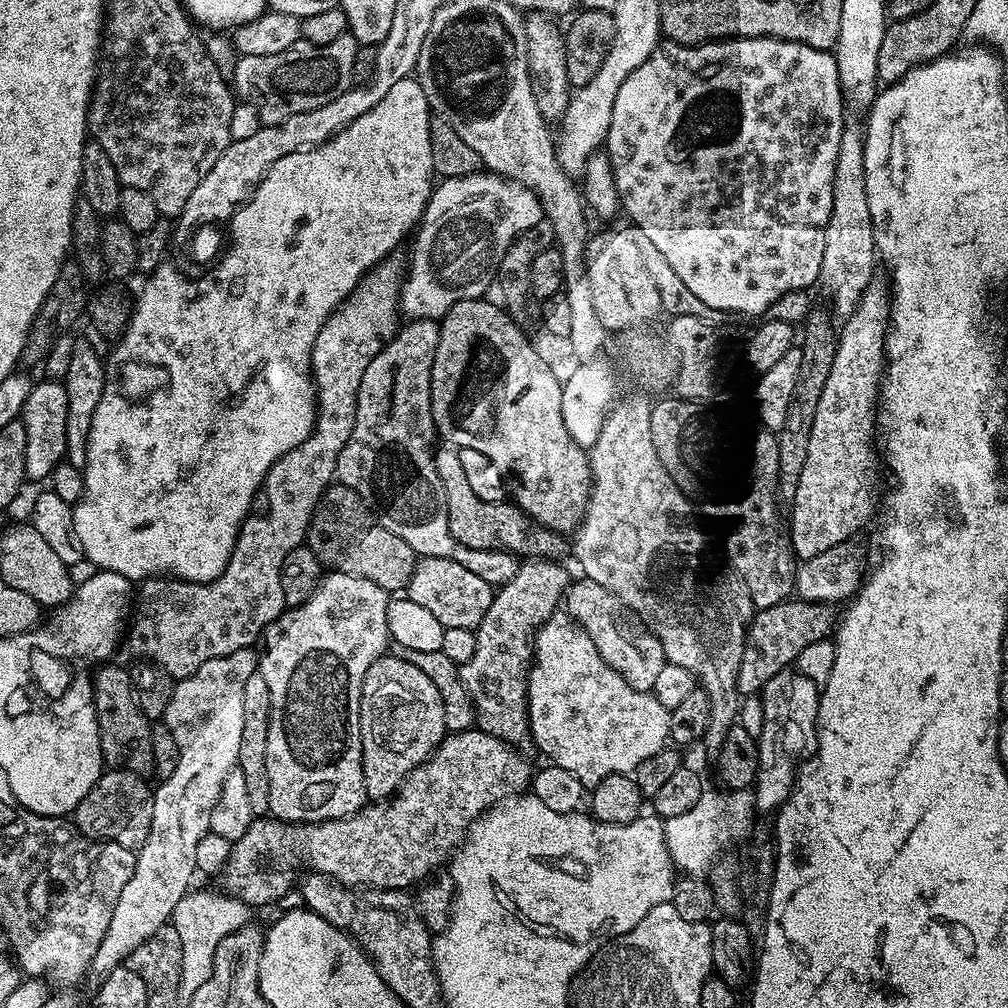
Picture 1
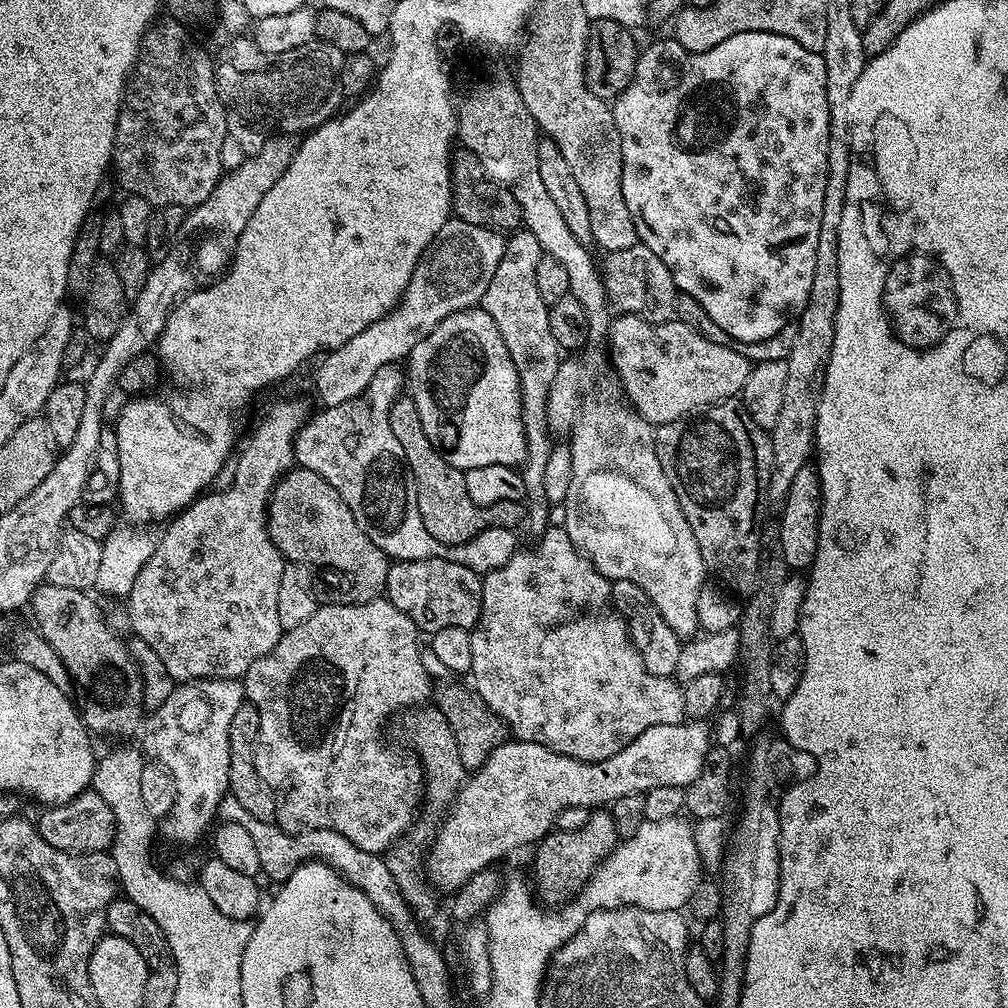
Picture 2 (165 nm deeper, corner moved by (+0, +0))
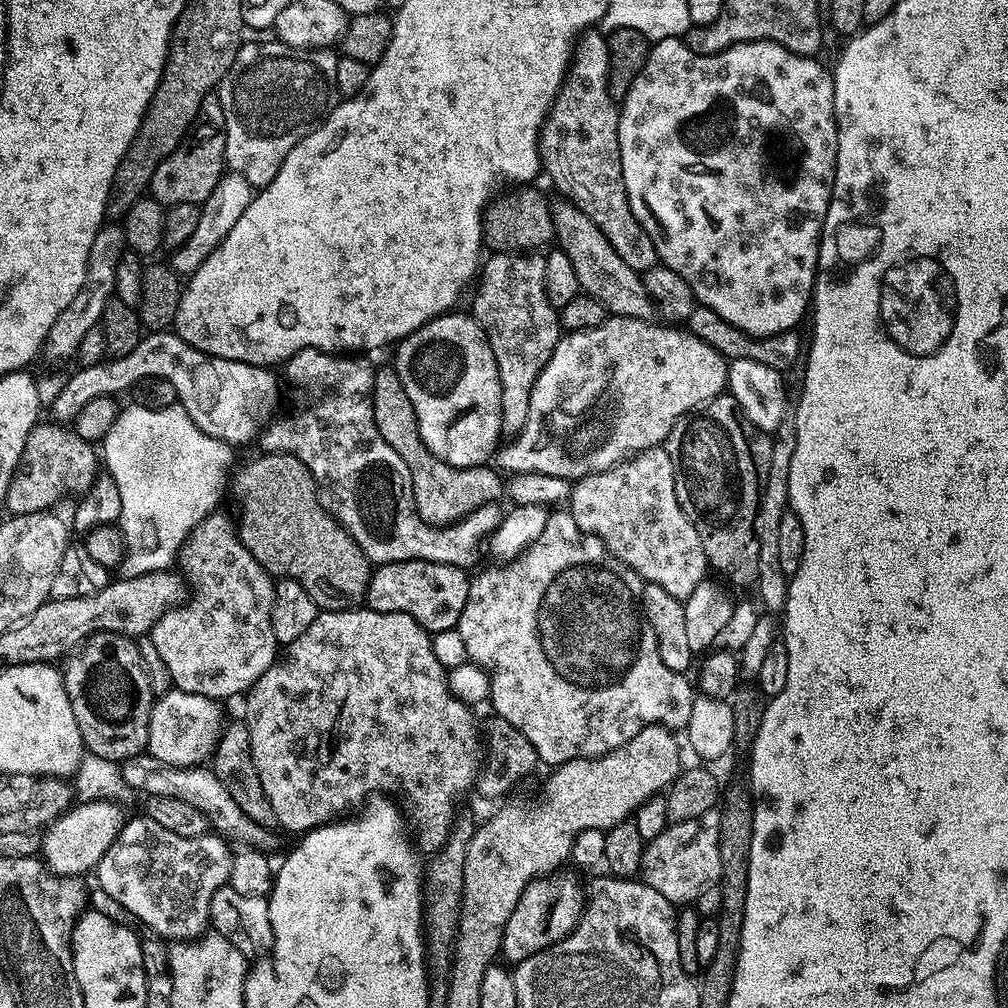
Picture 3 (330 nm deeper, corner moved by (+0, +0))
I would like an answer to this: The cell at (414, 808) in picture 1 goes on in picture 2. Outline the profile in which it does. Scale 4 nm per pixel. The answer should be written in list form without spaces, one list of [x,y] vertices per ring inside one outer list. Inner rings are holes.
[[[688,720],[682,724],[663,724],[642,730],[625,748],[610,758],[599,762],[575,760],[566,754],[558,754],[546,745],[519,738],[509,739],[486,758],[481,768],[475,769],[460,787],[460,793],[452,801],[445,817],[434,832],[434,839],[426,848],[428,882],[441,893],[455,893],[474,874],[484,868],[496,866],[503,856],[539,842],[556,828],[556,820],[567,808],[599,809],[611,806],[616,799],[635,792],[648,793],[654,787],[674,786],[688,788],[702,770],[709,750],[714,746],[714,732],[702,720]]]

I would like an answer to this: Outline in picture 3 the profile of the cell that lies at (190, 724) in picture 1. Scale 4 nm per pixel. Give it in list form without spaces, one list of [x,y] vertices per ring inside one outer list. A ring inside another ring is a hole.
[[[179,690],[159,697],[148,716],[146,752],[157,765],[172,765],[175,768],[190,768],[207,761],[212,752],[211,742],[221,727],[220,712],[216,708],[219,708],[217,701]]]

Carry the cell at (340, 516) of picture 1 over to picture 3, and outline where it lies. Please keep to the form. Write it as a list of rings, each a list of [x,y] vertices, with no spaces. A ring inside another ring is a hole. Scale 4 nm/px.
[[[283,450],[256,456],[238,468],[231,473],[230,487],[232,486],[232,492],[240,503],[238,535],[242,546],[250,550],[252,557],[269,576],[297,580],[306,590],[306,594],[314,598],[317,609],[326,612],[355,609],[364,600],[373,565],[363,550],[356,545],[352,535],[320,506],[318,489],[312,479],[311,470],[291,453]]]

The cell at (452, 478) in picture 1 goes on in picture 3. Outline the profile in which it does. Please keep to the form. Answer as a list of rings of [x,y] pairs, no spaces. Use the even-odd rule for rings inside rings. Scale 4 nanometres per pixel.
[[[377,367],[373,371],[371,398],[374,426],[387,436],[388,443],[404,456],[412,469],[416,487],[416,509],[421,520],[437,526],[452,524],[476,510],[478,506],[497,503],[501,499],[499,496],[505,495],[505,481],[495,467],[455,468],[433,456],[432,451],[421,440],[418,418],[414,414],[414,408],[410,406],[410,400],[406,398],[406,392],[402,390],[402,382],[395,368]]]

